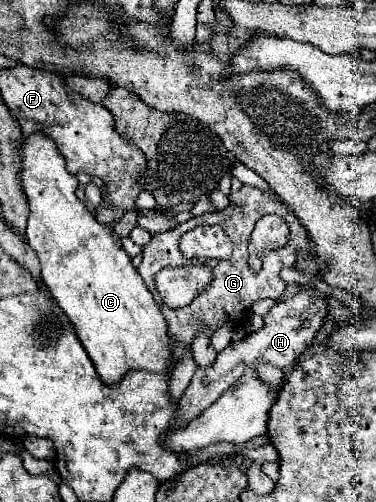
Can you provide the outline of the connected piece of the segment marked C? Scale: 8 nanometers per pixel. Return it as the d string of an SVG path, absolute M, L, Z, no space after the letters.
M33 132L19 138L17 154L21 158L19 182L21 190L29 202L27 218L27 244L35 250L41 262L41 276L45 286L51 292L51 298L71 320L75 334L85 346L89 358L93 360L99 376L105 384L115 384L129 370L151 370L167 372L167 362L171 362L167 322L161 316L153 294L147 290L137 268L131 264L131 258L121 248L121 242L113 238L113 230L95 220L87 206L75 196L79 186L77 178L67 172L65 158L59 154L55 142L43 132Z

